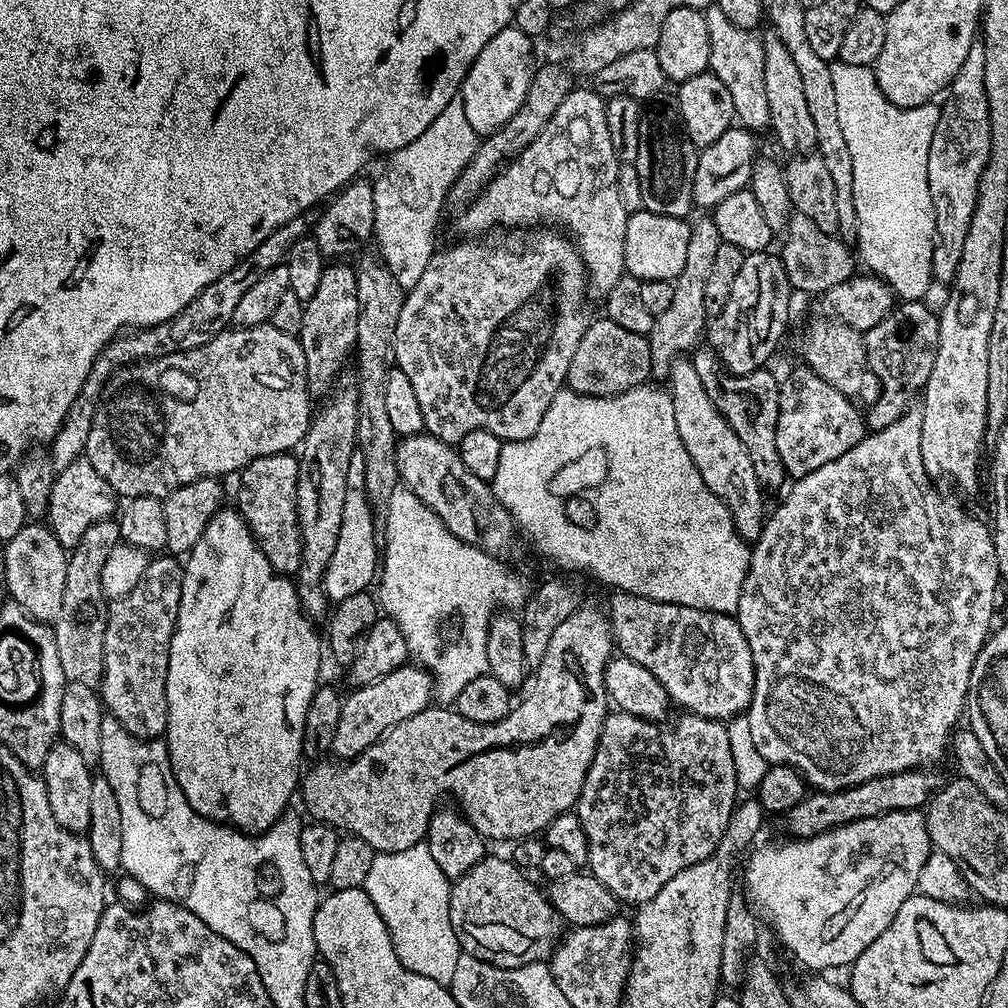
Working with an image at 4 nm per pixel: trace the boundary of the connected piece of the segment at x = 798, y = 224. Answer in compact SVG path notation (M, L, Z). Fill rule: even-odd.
M793 211L782 239L784 239L784 249L779 249L778 255L780 261L786 266L788 281L797 293L826 293L834 286L846 282L857 271L858 260L853 249L851 247L848 249L844 245L847 243L839 235L831 236L822 230L818 230L816 223L810 218L806 218L806 214Z

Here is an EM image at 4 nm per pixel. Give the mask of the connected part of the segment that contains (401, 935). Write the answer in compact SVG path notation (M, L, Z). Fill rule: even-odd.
M421 842L410 846L410 850L377 852L373 869L380 872L380 913L392 935L394 954L406 970L422 974L434 982L451 985L458 970L458 958L462 949L450 926L450 894L452 884L448 876L438 870L438 862L430 855L430 846Z

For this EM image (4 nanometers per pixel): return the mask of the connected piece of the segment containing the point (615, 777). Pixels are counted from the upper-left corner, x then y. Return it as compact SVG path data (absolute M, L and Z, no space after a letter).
M619 710L609 711L604 717L604 725L598 738L598 746L594 758L590 762L590 770L586 774L586 782L582 782L580 797L576 799L575 814L580 819L582 830L588 839L588 862L587 871L606 886L620 902L639 906L650 902L674 874L682 874L690 866L702 862L702 858L709 856L718 846L718 842L724 837L726 826L730 822L732 809L738 803L738 789L736 786L736 771L734 770L734 754L730 754L730 734L728 725L723 720L711 720L691 714L680 714L676 721L657 722L654 720L643 720L632 716L629 712Z

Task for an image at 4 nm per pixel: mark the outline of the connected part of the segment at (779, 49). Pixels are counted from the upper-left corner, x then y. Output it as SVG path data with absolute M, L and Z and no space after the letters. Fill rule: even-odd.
M771 30L765 32L762 39L764 41L764 69L766 70L766 102L770 105L768 128L776 135L777 142L786 151L792 152L788 154L793 157L809 155L817 144L817 130L811 119L810 110L807 109L806 94L802 91L802 78L798 74L798 66L794 63L794 58L790 58L790 50L786 50L786 46L782 46L782 38L778 38Z

